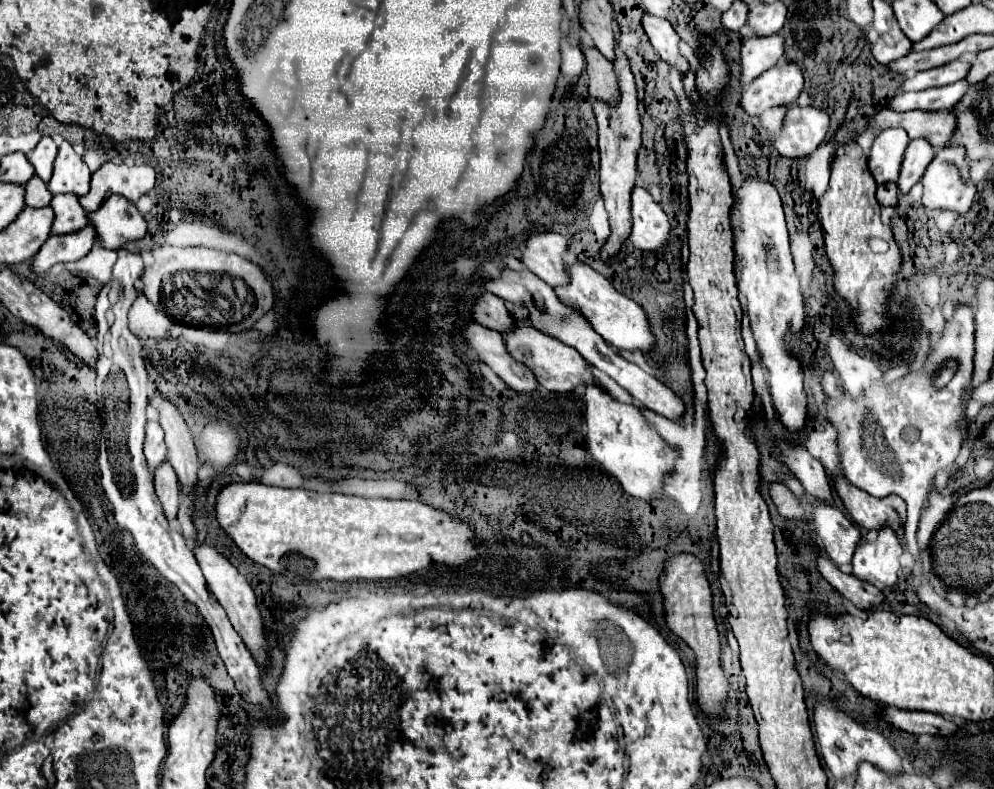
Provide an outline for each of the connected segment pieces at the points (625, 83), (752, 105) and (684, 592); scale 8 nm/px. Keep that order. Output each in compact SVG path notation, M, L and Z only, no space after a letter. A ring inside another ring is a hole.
M615 33L617 45L615 45L615 71L619 77L619 101L615 105L609 105L599 99L591 99L593 113L599 127L599 153L601 153L601 193L605 199L605 209L609 213L611 223L611 237L607 239L601 257L609 259L613 257L621 245L627 241L631 231L631 189L635 187L637 177L637 149L641 147L641 123L637 113L637 91L633 73L629 67L629 59L623 53L619 45L619 33Z
M783 63L761 73L745 87L741 105L749 115L761 115L775 105L791 105L803 89L803 73L797 63Z
M677 555L667 565L665 571L659 577L661 593L665 597L665 611L667 611L667 625L669 629L679 635L697 657L697 699L701 709L707 715L721 717L723 715L723 703L727 701L727 679L721 669L721 643L719 643L719 631L713 619L713 607L711 607L711 589L709 581L703 571L703 563L693 555Z

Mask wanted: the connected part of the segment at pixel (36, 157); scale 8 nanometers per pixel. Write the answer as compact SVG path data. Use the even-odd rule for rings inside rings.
M41 137L37 147L29 153L29 163L33 165L35 175L45 183L51 179L55 157L57 157L57 145L51 137Z

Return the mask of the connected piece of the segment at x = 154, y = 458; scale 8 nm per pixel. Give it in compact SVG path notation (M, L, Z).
M147 421L147 437L145 437L145 457L149 463L149 469L153 471L161 461L167 457L165 441L163 441L163 429L157 421Z

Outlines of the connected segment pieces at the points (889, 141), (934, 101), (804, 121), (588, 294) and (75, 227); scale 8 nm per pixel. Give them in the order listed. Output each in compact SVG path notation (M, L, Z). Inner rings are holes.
M883 129L875 137L869 155L869 169L877 183L899 179L899 169L907 143L909 137L905 129Z
M957 81L945 87L935 87L935 89L925 89L917 93L901 93L897 95L887 107L893 111L911 111L911 109L927 109L927 111L939 111L939 109L949 109L959 99L963 99L963 93L967 93L969 83L967 81Z
M789 107L773 147L779 155L801 159L813 153L825 139L829 129L829 115L815 107Z
M575 261L575 263L567 265L567 275L569 275L567 285L553 287L553 291L557 293L557 299L561 303L577 309L611 347L615 347L619 353L633 353L635 349L647 353L653 347L655 339L649 331L647 317L635 301L617 293L613 289L613 285L601 273L597 273L583 261Z
M71 193L67 195L53 195L51 205L55 213L55 221L51 225L53 235L67 235L83 229L87 225L85 209L79 205L79 199L75 199Z

